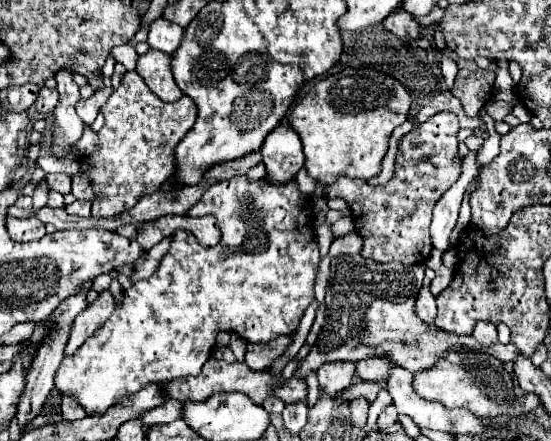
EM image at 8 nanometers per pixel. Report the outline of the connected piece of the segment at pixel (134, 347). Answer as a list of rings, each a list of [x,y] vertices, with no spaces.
[[[244,175],[228,179],[228,181],[220,181],[220,183],[214,183],[214,187],[210,187],[194,207],[190,207],[188,215],[190,217],[214,215],[218,219],[218,227],[222,231],[222,241],[216,247],[204,249],[202,245],[198,245],[196,237],[190,231],[176,231],[172,235],[174,243],[170,245],[168,253],[162,257],[158,271],[150,279],[136,281],[128,291],[124,291],[122,305],[116,305],[110,319],[104,325],[98,327],[98,333],[94,333],[90,339],[86,339],[86,343],[82,343],[82,347],[78,347],[78,351],[74,355],[66,355],[62,359],[62,367],[58,367],[56,377],[54,377],[56,389],[62,395],[74,395],[74,399],[78,399],[78,403],[82,403],[82,407],[86,409],[88,415],[106,413],[108,407],[118,403],[122,397],[136,393],[138,389],[142,389],[148,383],[168,383],[170,379],[180,379],[180,377],[186,377],[186,375],[198,375],[202,365],[210,359],[210,351],[214,347],[218,331],[234,331],[236,335],[240,335],[242,339],[246,339],[250,343],[268,343],[268,341],[276,339],[278,335],[292,333],[292,331],[298,329],[298,323],[304,315],[304,309],[312,303],[312,299],[314,299],[314,277],[316,277],[316,269],[318,269],[318,263],[320,263],[320,255],[318,255],[318,243],[316,243],[314,231],[312,231],[312,205],[310,205],[310,199],[300,195],[294,181],[290,181],[284,187],[268,185],[264,179],[248,181]]]

